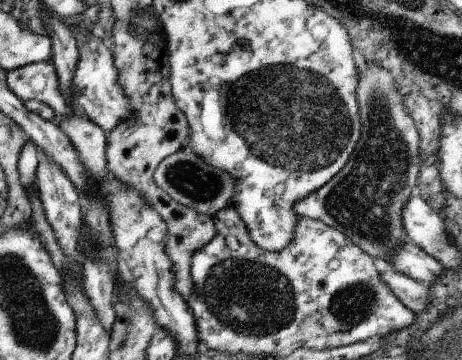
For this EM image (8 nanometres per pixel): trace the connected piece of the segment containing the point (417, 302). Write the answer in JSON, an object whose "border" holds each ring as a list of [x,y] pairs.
{"border":[[[391,270],[380,274],[384,277],[385,284],[389,284],[389,288],[396,293],[396,296],[417,315],[431,303],[430,290],[425,283],[421,284],[409,276]]]}

